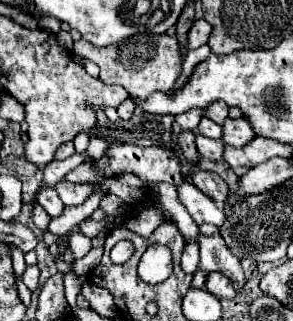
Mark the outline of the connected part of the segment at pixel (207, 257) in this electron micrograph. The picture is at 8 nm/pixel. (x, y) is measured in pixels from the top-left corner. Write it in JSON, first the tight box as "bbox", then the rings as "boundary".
{"bbox":[196,234,246,292],"boundary":[[[200,234],[196,242],[200,246],[200,268],[206,272],[214,272],[214,270],[222,272],[232,280],[238,292],[244,292],[242,288],[246,284],[246,278],[240,260],[226,248],[220,234],[212,234],[212,236]]]}

